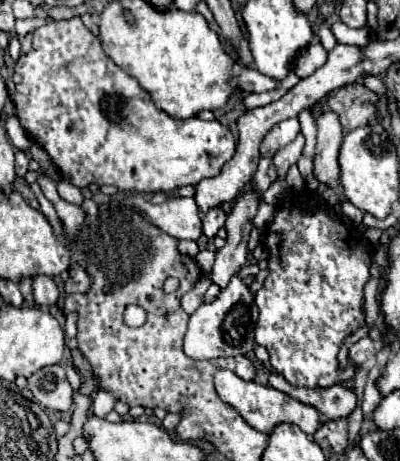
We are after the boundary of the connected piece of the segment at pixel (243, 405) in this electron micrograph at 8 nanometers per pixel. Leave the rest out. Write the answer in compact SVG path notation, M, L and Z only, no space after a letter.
M220 369L214 377L214 385L216 385L216 391L220 395L220 399L228 405L232 405L240 415L242 419L252 425L254 429L258 429L260 433L268 435L272 433L272 429L276 429L276 425L280 423L292 423L292 425L298 425L304 433L308 435L314 435L314 431L318 429L320 421L318 421L318 411L310 405L304 405L272 387L264 387L264 385L258 385L254 381L244 381L240 379L236 373L228 371L228 369Z

